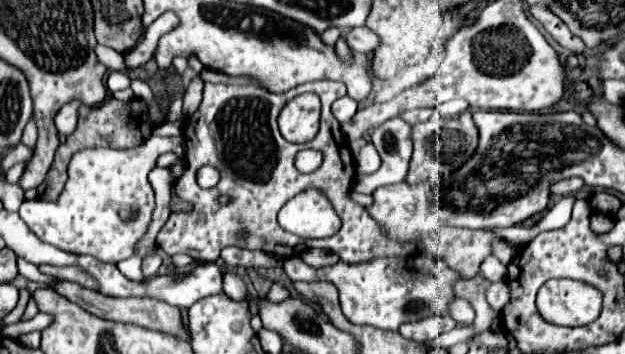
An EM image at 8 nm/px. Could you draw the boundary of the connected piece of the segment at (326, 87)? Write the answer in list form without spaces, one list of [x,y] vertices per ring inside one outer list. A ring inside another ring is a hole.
[[[314,81],[314,83],[306,83],[306,85],[296,85],[294,89],[286,91],[286,93],[270,93],[266,89],[258,89],[258,87],[236,87],[236,85],[206,85],[204,87],[204,97],[202,97],[202,103],[200,107],[184,119],[184,141],[186,141],[186,157],[184,157],[184,163],[186,163],[186,169],[182,173],[182,177],[176,181],[174,185],[174,193],[178,199],[186,201],[192,205],[192,209],[186,213],[186,211],[174,211],[170,215],[170,219],[166,221],[166,225],[162,227],[162,231],[158,233],[158,247],[164,249],[168,255],[176,255],[176,253],[186,253],[190,255],[192,259],[196,261],[202,261],[202,263],[212,263],[218,259],[220,251],[228,245],[236,245],[236,247],[246,248],[249,250],[266,251],[266,253],[272,253],[274,245],[282,245],[282,247],[288,247],[292,253],[294,249],[308,249],[312,243],[298,237],[298,235],[290,235],[288,231],[284,231],[278,221],[276,221],[276,215],[278,211],[284,207],[286,201],[290,201],[292,197],[296,197],[298,193],[306,191],[306,189],[318,189],[322,191],[328,201],[332,203],[332,207],[336,209],[338,217],[342,219],[342,229],[332,235],[332,237],[326,237],[326,239],[314,239],[314,247],[322,247],[322,249],[330,249],[334,253],[340,255],[340,259],[344,263],[364,263],[364,261],[370,261],[374,257],[408,257],[408,255],[414,255],[418,251],[418,245],[412,245],[412,243],[398,243],[398,241],[388,241],[380,227],[376,225],[376,221],[370,217],[370,213],[354,203],[348,193],[352,189],[352,179],[354,179],[354,167],[352,163],[348,165],[348,169],[344,169],[344,161],[342,161],[342,155],[340,155],[340,141],[342,141],[342,133],[340,133],[340,125],[336,121],[336,117],[332,115],[330,111],[330,105],[340,99],[342,95],[346,95],[346,85],[338,83],[338,81]],[[306,91],[312,91],[312,93],[318,93],[320,101],[322,101],[322,117],[320,117],[320,131],[318,135],[310,141],[310,143],[304,143],[304,145],[296,145],[296,143],[288,143],[282,139],[280,131],[278,131],[278,113],[282,109],[282,105],[286,101],[290,101],[292,97],[300,95],[300,93],[306,93]],[[302,149],[316,149],[316,151],[322,151],[326,155],[326,163],[320,165],[320,169],[316,173],[300,173],[296,167],[294,167],[294,159],[296,159],[296,153],[302,151]],[[202,165],[212,165],[220,171],[220,183],[214,187],[214,189],[202,189],[196,185],[196,171],[202,167]],[[216,195],[230,195],[232,197],[232,203],[228,207],[222,207],[218,201],[216,201]],[[240,231],[248,231],[248,237],[238,237]]]

